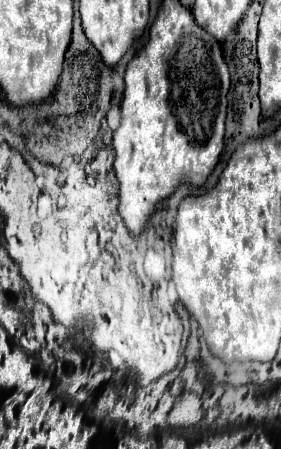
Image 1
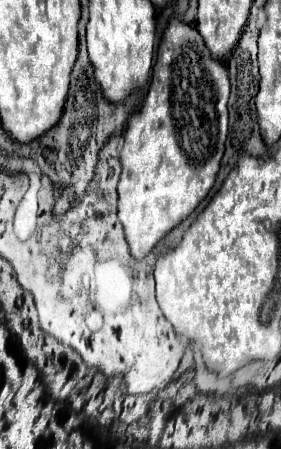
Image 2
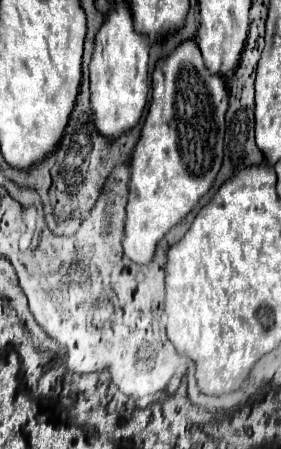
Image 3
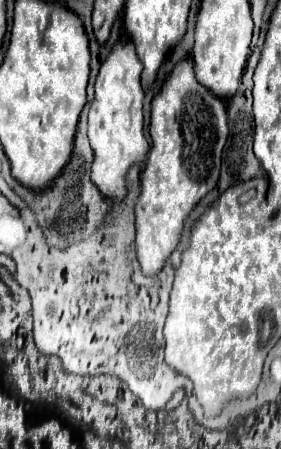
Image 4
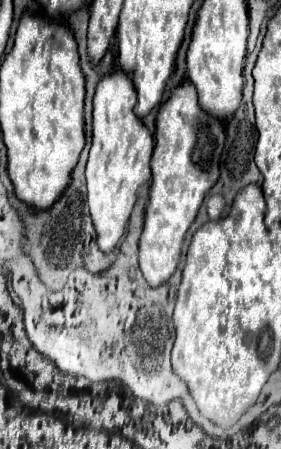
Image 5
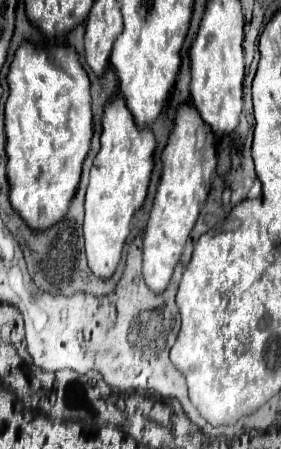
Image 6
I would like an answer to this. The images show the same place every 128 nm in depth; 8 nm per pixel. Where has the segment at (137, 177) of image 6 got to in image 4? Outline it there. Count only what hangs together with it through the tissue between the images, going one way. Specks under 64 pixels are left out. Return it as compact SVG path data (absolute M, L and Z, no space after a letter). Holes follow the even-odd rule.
M118 42L100 66L94 88L94 102L88 114L88 138L94 152L90 180L96 190L112 202L122 202L126 198L130 168L138 166L142 170L148 160L150 144L142 132L142 100L144 92L140 88L140 60L136 52L128 48L128 44Z

